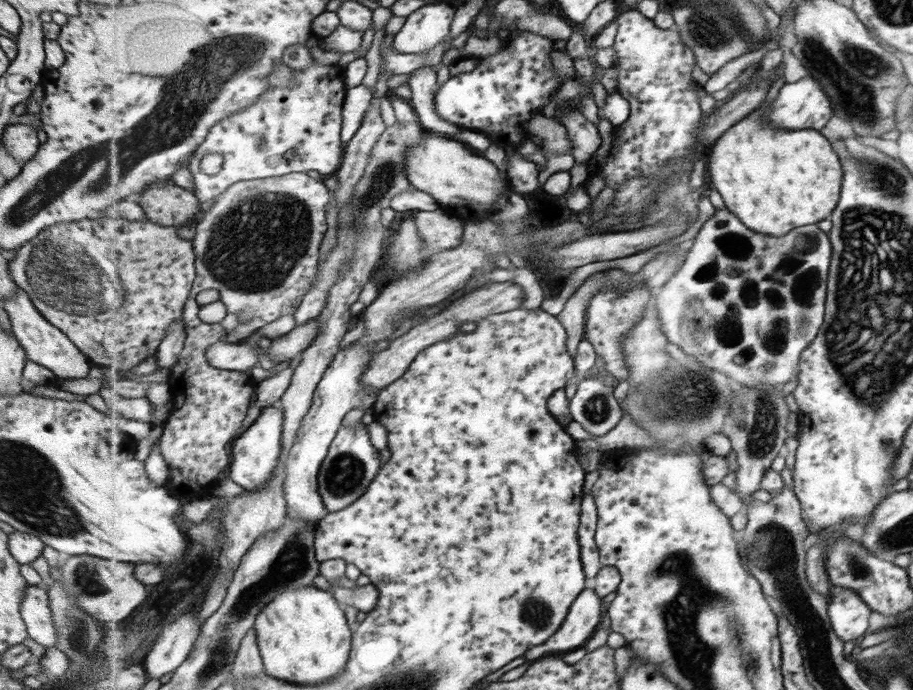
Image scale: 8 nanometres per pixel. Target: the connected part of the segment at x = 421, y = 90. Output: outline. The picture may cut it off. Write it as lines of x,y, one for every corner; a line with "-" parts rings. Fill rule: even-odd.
430,66
418,68
411,73
407,83
412,88
410,103
420,118
420,129
427,129
432,133
445,136
455,135
463,130
457,124
447,122
437,114
435,97
440,86
437,85
436,71
431,70

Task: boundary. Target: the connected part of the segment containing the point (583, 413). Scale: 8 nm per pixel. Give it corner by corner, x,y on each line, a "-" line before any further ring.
603,378
583,380
575,398
571,400
571,414
580,427
595,436
605,436
623,418
623,410
615,394
615,382
607,384

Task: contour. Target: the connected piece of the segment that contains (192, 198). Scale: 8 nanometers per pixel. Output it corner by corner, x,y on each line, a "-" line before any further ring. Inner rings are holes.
173,181
156,182
135,199
146,210
147,220
154,223
166,227
180,227
197,222
195,214
199,212
200,200
195,193
176,186

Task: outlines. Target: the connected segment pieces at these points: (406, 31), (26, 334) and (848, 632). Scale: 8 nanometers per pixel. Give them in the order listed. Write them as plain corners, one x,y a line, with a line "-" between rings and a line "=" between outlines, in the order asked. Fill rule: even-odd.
448,2
426,4
405,17
400,30
393,35
391,46
399,54
426,53
449,41
449,26
455,9
=
17,287
14,290
14,295
2,302
2,309
8,316
10,332
25,351
27,361
44,366
61,379
83,378
87,376
89,370
95,370
86,356
74,346
63,332
49,324
49,321
46,321
44,316
36,311
33,303
21,287
=
845,588
834,596
829,595
827,616
831,629
842,642
862,636
868,627
871,610
857,593

